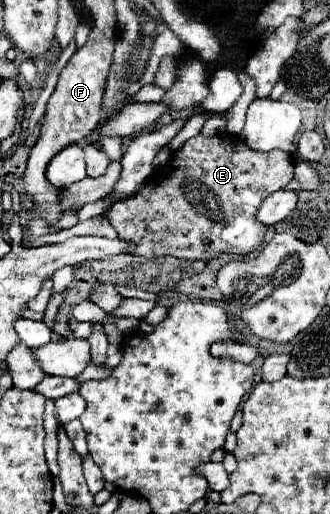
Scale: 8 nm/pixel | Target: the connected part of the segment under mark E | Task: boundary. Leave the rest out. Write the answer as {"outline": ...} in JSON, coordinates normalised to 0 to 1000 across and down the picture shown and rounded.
{"outline":[[[685,257],[648,265],[600,261],[576,268],[497,327],[473,331],[455,342],[455,354],[418,377],[352,393],[327,412],[327,428],[352,444],[358,463],[388,471],[388,494],[418,494],[448,506],[527,498],[576,510],[630,510],[673,494],[758,494],[806,459],[806,436],[776,424],[794,389],[824,374],[867,366],[885,346],[891,311],[855,292],[782,296],[752,288],[727,265]]]}

